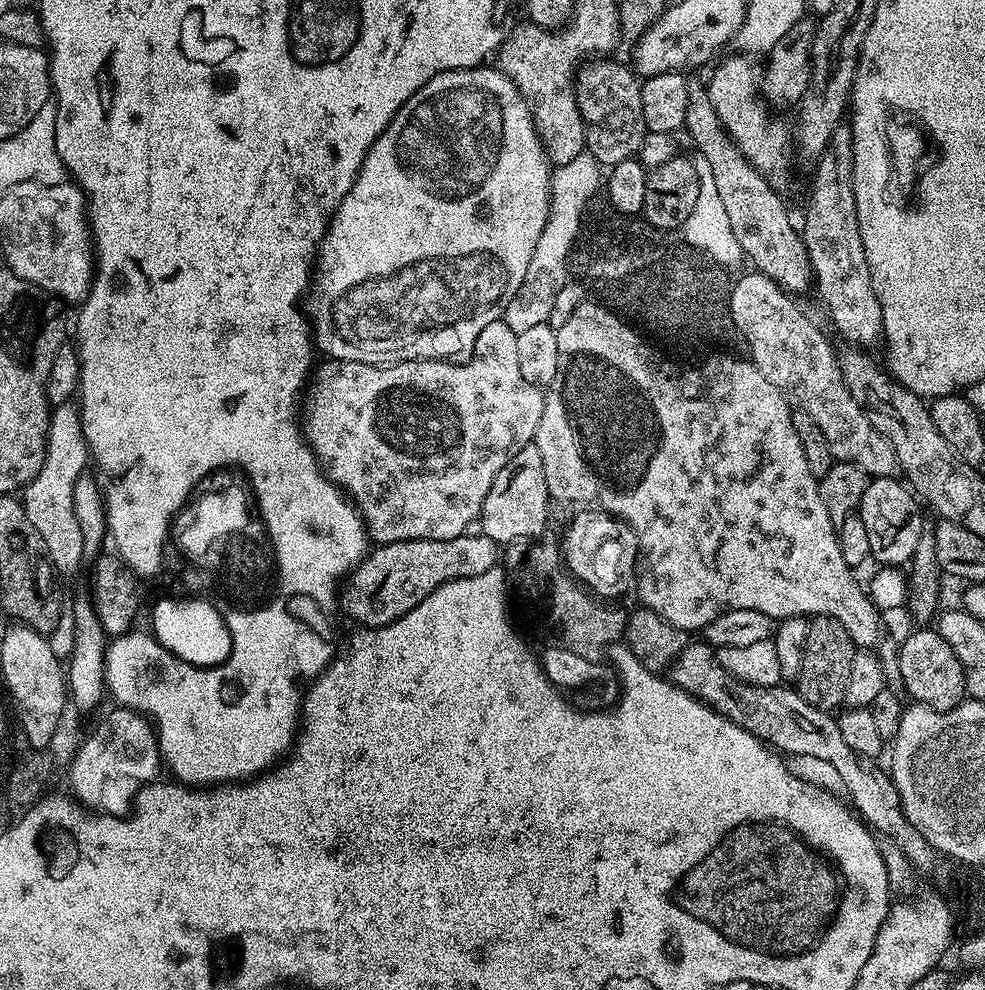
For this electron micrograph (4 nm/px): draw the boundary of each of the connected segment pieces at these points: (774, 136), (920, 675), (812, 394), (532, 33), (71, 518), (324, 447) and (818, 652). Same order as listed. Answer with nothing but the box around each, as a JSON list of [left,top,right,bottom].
[[706,54,794,181],[898,626,966,712],[728,270,898,478],[498,22,585,165],[22,403,90,572],[302,318,544,545],[794,616,857,714]]

